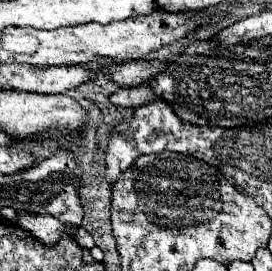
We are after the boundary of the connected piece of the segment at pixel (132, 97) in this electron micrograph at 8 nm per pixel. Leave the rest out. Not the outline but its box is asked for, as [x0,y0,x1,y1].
[109,86,163,108]

